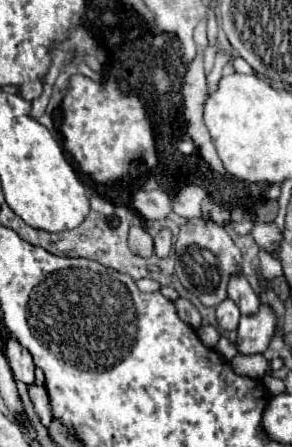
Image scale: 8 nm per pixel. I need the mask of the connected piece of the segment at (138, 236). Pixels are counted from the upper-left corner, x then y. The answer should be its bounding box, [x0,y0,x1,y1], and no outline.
[128,225,154,257]

